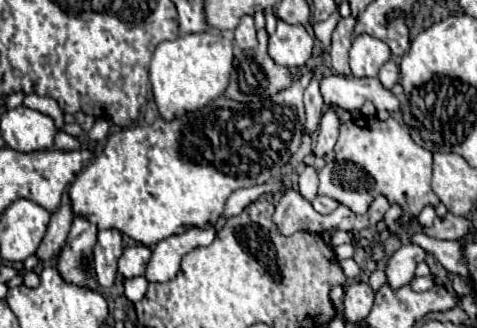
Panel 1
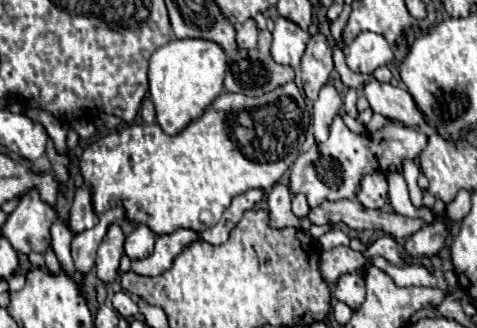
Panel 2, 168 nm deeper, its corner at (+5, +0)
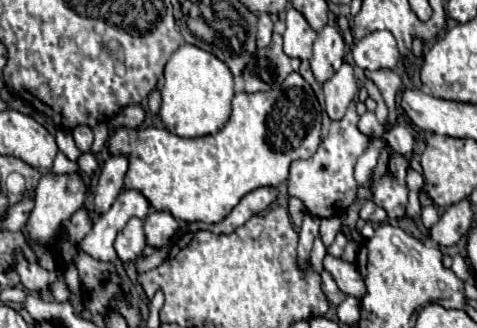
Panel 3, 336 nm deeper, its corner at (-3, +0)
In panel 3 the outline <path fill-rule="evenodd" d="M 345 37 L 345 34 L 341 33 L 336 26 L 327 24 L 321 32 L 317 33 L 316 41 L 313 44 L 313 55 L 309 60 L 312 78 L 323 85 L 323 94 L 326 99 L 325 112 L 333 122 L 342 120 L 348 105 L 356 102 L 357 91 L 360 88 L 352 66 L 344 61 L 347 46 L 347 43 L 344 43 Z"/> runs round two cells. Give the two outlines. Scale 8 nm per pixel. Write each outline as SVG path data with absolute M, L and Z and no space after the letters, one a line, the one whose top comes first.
M329 24L317 33L313 55L309 60L312 78L315 78L316 82L323 85L345 63L344 54L347 46L347 43L344 43L345 37L340 29Z
M343 63L340 70L326 80L323 84L323 94L326 99L325 112L333 122L342 120L348 105L356 102L358 83L353 68L348 63Z

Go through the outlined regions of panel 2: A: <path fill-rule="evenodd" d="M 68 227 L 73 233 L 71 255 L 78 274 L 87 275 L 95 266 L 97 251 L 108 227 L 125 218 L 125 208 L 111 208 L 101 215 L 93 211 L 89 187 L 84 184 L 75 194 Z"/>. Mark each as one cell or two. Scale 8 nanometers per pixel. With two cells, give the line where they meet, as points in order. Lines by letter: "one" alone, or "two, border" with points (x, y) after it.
A: two, border (99, 215), (96, 223), (91, 227), (73, 233)

